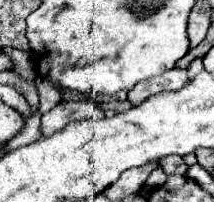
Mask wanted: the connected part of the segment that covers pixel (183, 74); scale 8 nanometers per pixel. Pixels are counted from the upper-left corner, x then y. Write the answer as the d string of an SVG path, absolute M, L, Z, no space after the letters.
M171 68L169 72L163 72L161 76L155 76L151 80L143 80L139 82L131 92L129 92L129 102L133 106L141 104L143 100L147 100L147 96L165 92L165 90L179 90L183 84L187 82L187 68Z

